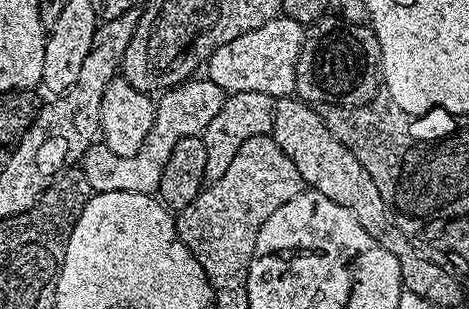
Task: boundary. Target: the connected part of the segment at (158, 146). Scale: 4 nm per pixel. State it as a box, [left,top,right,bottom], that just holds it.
[81,77,225,195]

